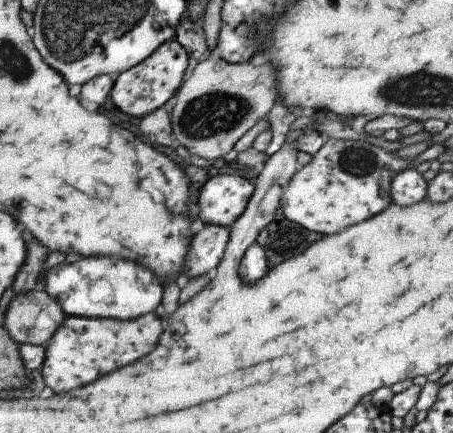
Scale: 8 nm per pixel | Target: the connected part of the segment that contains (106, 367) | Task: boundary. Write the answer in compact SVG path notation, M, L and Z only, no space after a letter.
M154 312L128 320L65 316L44 345L44 360L39 370L49 389L55 393L69 391L147 355L155 347L159 333L161 321Z

